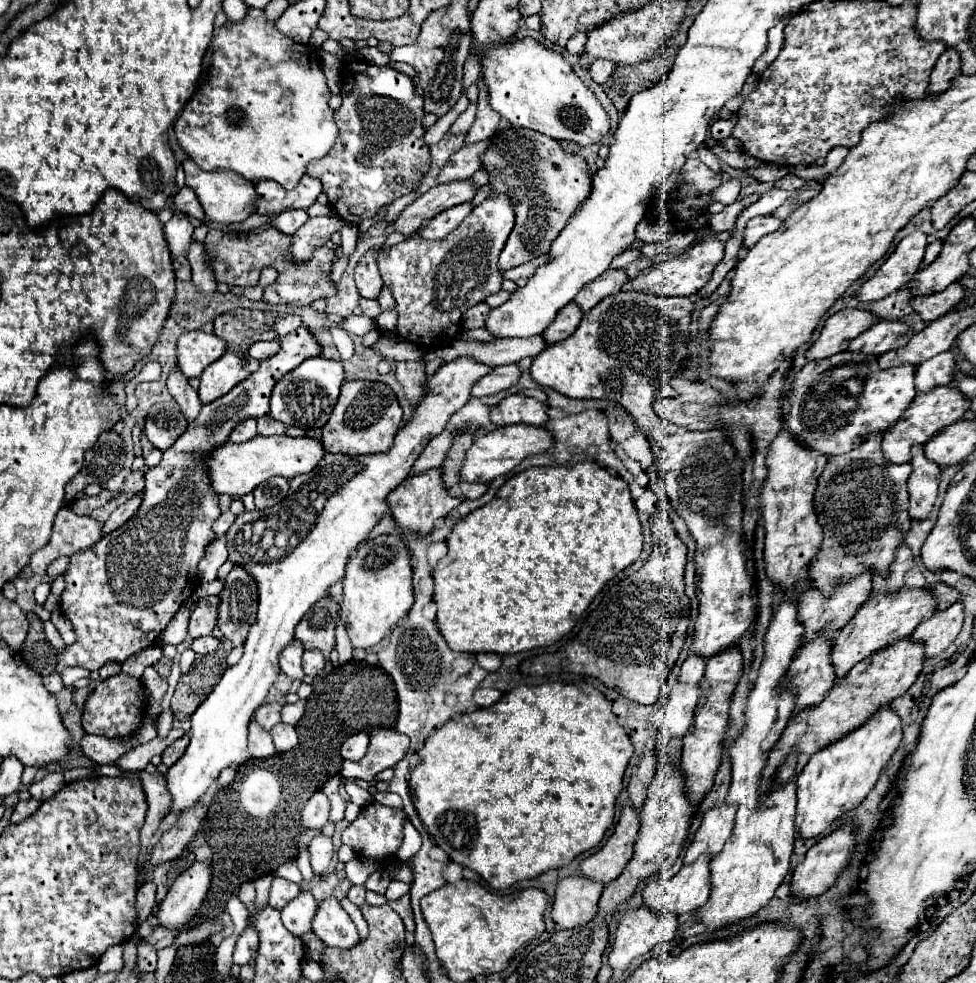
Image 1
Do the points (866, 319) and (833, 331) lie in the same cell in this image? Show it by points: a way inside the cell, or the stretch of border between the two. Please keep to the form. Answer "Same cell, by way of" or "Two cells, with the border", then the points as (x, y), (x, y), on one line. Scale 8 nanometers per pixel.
Same cell, by way of (841, 333)

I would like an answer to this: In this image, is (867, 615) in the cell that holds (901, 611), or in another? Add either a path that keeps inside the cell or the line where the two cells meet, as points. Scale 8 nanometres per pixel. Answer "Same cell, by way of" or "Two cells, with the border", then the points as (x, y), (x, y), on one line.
Same cell, by way of (900, 608), (882, 620)

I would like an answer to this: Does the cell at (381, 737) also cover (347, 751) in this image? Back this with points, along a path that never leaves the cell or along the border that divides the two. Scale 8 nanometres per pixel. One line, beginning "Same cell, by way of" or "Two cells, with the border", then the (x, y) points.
Two cells, with the border (343, 759), (351, 761), (361, 760), (366, 755), (366, 752), (369, 748), (369, 733)

